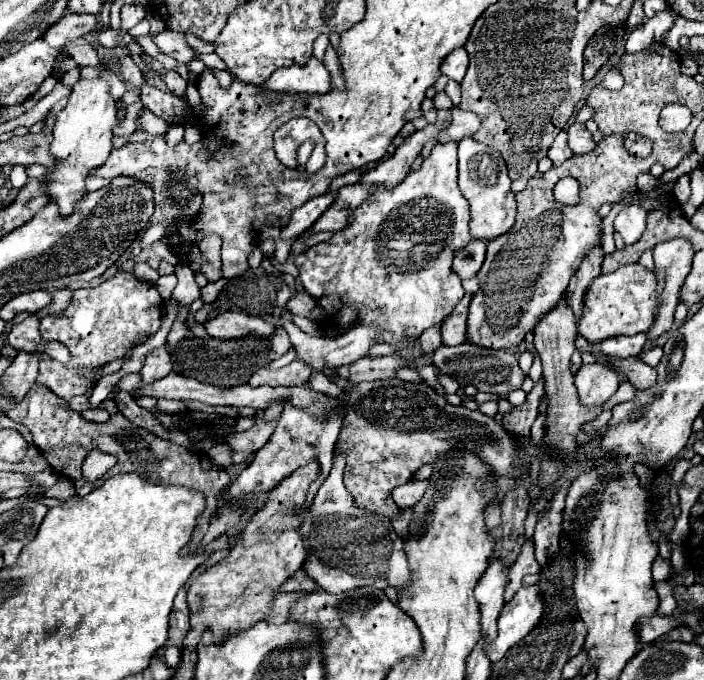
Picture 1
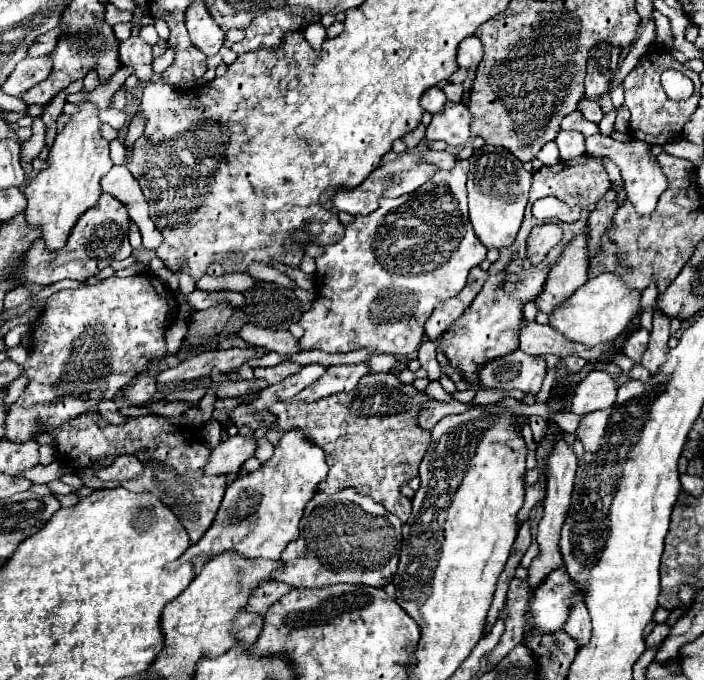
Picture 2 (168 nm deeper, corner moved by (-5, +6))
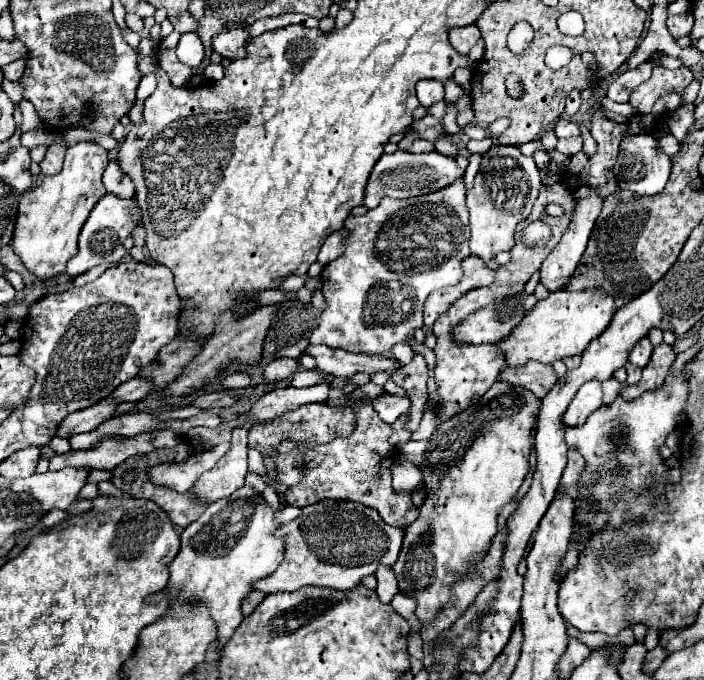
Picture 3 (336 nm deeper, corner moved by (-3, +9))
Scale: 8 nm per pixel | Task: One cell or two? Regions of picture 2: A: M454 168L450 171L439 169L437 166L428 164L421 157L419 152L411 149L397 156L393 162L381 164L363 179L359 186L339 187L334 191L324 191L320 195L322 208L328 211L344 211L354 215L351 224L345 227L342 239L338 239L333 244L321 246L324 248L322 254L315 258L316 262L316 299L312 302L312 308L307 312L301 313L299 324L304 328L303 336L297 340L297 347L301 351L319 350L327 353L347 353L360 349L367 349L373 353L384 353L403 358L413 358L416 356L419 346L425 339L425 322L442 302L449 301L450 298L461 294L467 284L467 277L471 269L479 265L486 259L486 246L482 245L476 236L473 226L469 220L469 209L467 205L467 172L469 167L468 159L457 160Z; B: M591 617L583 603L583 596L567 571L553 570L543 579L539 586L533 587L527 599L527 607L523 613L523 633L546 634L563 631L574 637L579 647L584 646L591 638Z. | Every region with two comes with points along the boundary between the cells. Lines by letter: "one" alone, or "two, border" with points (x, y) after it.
A: two, border (439, 169), (415, 189), (396, 197), (383, 195), (375, 209), (365, 214), (354, 215)
B: two, border (577, 592), (575, 591), (570, 596), (568, 613), (561, 625), (561, 630)

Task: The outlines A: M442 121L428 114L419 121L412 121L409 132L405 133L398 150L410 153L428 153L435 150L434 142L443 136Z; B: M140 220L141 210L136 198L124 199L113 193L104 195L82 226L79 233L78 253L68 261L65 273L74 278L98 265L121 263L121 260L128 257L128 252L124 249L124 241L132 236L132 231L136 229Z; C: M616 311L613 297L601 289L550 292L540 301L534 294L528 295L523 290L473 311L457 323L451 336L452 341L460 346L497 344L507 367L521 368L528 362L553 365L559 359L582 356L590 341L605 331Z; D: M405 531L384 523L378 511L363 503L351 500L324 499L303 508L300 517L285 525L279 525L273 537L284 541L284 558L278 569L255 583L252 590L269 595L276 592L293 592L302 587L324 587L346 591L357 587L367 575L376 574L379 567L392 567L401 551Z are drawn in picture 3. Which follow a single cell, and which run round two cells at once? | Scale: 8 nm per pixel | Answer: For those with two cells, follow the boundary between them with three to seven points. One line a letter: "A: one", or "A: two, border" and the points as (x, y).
A: two, border (409, 132), (413, 131), (421, 138), (433, 143)
B: one
C: two, border (538, 300), (517, 325), (496, 343)
D: one

